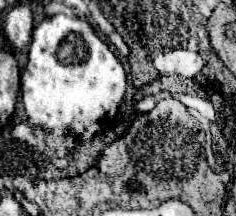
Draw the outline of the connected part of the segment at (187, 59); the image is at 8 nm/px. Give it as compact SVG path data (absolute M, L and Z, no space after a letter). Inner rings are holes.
M173 50L173 52L163 52L155 56L153 66L159 74L177 74L177 76L193 78L197 72L201 72L205 62L197 52Z

